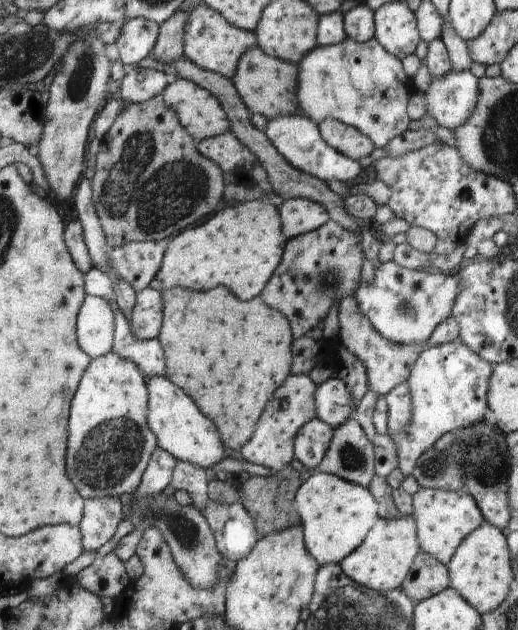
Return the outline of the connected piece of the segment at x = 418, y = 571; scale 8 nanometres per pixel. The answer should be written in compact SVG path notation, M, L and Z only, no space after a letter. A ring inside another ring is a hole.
M419 553L414 558L414 564L409 576L402 582L401 590L407 593L415 602L425 601L442 590L449 588L449 568L434 555Z

